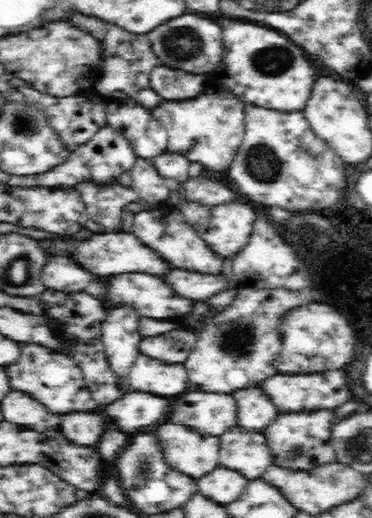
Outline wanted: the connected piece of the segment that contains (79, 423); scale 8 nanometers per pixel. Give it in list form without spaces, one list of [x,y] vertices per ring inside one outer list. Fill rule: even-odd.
[[[68,413],[62,417],[62,433],[78,445],[96,445],[104,433],[104,419],[94,413]]]

